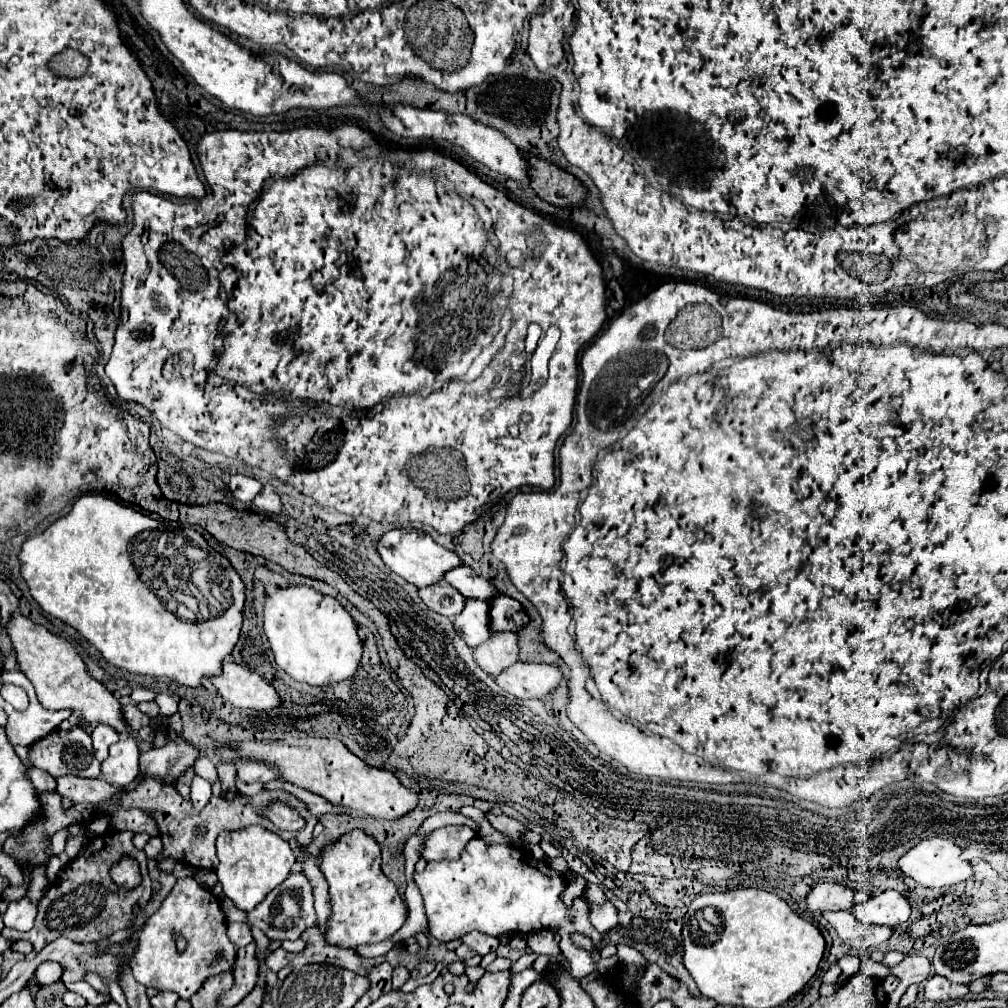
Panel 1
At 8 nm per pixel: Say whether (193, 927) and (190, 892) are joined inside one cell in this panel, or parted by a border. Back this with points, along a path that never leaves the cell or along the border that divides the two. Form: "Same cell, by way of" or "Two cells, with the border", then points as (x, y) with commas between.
Same cell, by way of (197, 904)

